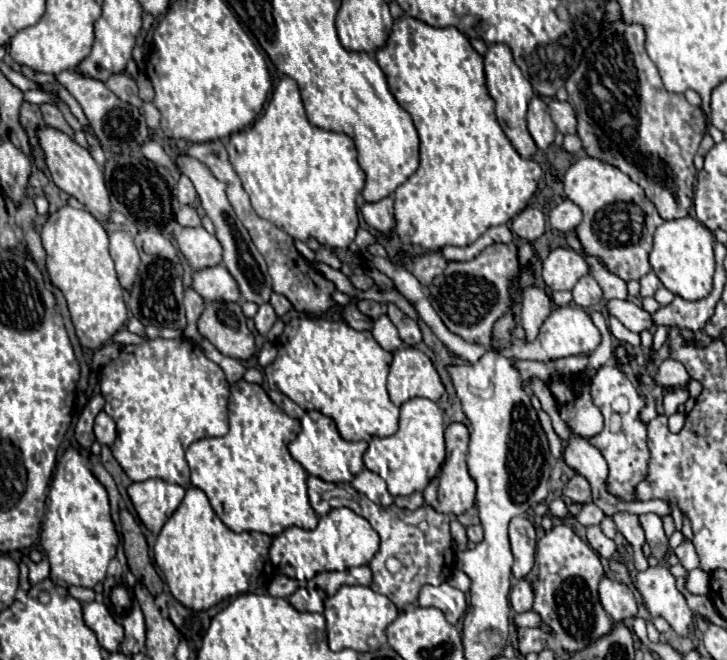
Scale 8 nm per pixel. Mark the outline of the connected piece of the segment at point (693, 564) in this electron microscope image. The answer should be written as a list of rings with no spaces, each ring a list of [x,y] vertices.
[[[684,540],[674,552],[676,552],[680,564],[682,564],[686,570],[694,570],[694,568],[698,568],[698,556],[696,556],[694,544],[692,544],[690,540]]]

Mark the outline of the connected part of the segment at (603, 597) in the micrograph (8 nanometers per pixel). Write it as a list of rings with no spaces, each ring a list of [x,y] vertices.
[[[604,576],[600,580],[598,592],[600,592],[600,602],[602,602],[604,610],[614,620],[626,620],[626,618],[632,618],[636,614],[636,610],[638,610],[636,598],[626,584]]]

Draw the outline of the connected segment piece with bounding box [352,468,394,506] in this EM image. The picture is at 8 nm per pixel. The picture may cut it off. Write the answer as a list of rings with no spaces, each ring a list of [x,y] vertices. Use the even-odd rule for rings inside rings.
[[[366,468],[360,474],[354,476],[352,486],[360,494],[368,496],[374,504],[380,504],[380,506],[392,506],[394,504],[394,496],[386,490],[386,482],[378,474],[374,474],[374,472],[366,470]]]

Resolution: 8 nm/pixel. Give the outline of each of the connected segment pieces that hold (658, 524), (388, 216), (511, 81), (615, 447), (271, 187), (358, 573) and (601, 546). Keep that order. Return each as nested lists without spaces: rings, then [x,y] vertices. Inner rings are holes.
[[[644,514],[644,516],[640,516],[640,524],[644,528],[646,542],[652,550],[652,556],[658,560],[664,560],[664,556],[670,548],[670,542],[668,542],[668,536],[662,528],[662,518],[658,514]]]
[[[386,196],[386,198],[378,200],[378,202],[364,202],[360,206],[360,210],[362,210],[364,220],[372,228],[388,232],[388,230],[394,228],[394,210],[392,210],[392,204],[394,204],[394,200],[390,196]]]
[[[490,44],[486,54],[484,54],[484,74],[486,74],[486,90],[490,94],[490,98],[496,102],[494,112],[496,118],[504,130],[504,134],[508,136],[508,140],[512,142],[512,146],[518,150],[520,156],[530,158],[536,152],[536,144],[526,128],[526,106],[530,102],[530,98],[534,96],[530,82],[522,76],[520,68],[514,64],[512,60],[512,52],[508,46],[504,44]]]
[[[602,366],[590,380],[592,400],[604,414],[604,430],[590,438],[602,456],[608,462],[608,492],[622,498],[634,500],[634,488],[640,480],[644,480],[648,470],[648,446],[646,446],[646,424],[638,422],[638,412],[644,408],[644,398],[620,370],[620,366]]]
[[[292,78],[280,80],[264,114],[252,125],[232,134],[226,150],[230,156],[230,164],[240,176],[242,186],[250,196],[252,208],[260,218],[274,222],[278,228],[288,228],[286,232],[302,242],[306,242],[308,238],[316,238],[322,246],[348,250],[358,230],[356,196],[364,188],[366,174],[358,164],[358,152],[354,140],[348,134],[326,132],[308,122],[298,84]]]
[[[360,566],[360,568],[350,568],[346,574],[350,574],[354,584],[362,584],[362,586],[370,586],[372,584],[372,570],[368,566]]]
[[[588,526],[588,528],[586,528],[586,538],[588,538],[590,546],[592,546],[600,556],[604,556],[604,558],[612,558],[612,554],[616,552],[614,540],[606,538],[606,536],[602,534],[600,526]]]

